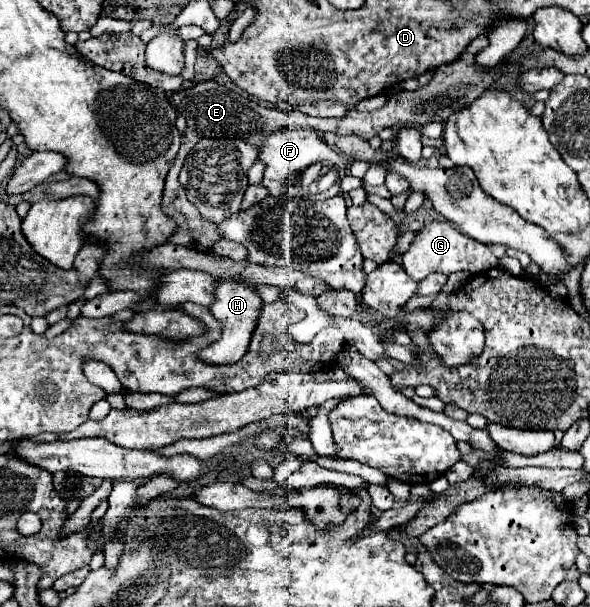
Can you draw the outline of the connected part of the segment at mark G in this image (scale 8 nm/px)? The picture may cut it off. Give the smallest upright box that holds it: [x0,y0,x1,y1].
[402,221,498,281]

